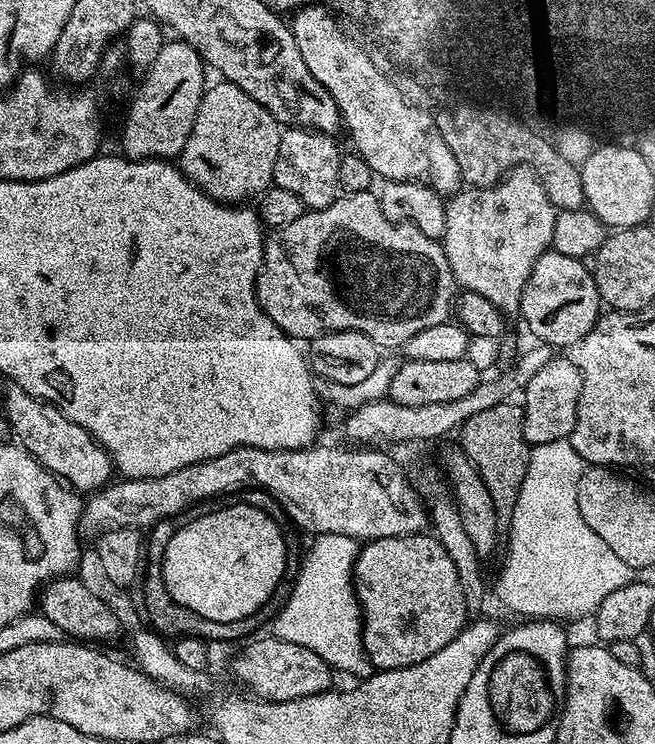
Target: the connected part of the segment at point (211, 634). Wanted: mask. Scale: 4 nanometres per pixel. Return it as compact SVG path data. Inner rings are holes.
M168 517L164 520L158 521L152 525L146 534L144 542L144 575L140 584L142 586L142 596L144 598L144 606L142 602L143 613L148 616L151 624L151 629L164 638L177 639L182 636L198 636L208 640L223 640L225 642L233 642L232 640L247 639L254 633L262 623L264 625L270 622L273 617L277 615L282 605L289 600L290 594L293 592L292 581L296 579L300 571L300 561L302 559L302 546L300 548L297 540L292 537L292 534L285 537L285 544L287 546L287 562L284 567L284 577L286 580L281 581L263 606L255 612L254 615L248 616L246 619L236 620L214 620L202 618L192 610L186 609L180 603L174 602L170 598L169 591L166 590L164 575L162 574L162 562L165 558L166 546L169 544L170 538L175 534L177 529L181 526L181 519L179 517Z

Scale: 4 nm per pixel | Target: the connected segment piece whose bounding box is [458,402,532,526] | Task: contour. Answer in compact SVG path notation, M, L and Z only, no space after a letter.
M505 402L490 406L490 410L481 410L458 429L459 443L472 457L482 482L486 482L486 490L490 490L490 502L494 502L496 522L500 526L512 523L512 511L518 502L532 453L524 437L524 405L512 403Z

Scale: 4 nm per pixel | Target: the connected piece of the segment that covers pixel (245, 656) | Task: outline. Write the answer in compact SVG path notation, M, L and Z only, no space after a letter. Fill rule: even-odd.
M275 638L258 639L245 643L245 648L237 656L235 653L230 664L230 668L248 683L253 697L261 700L293 700L329 691L330 666L314 650ZM252 642L253 644L250 644Z

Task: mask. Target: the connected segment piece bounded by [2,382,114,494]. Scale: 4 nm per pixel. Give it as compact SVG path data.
M11 382L5 385L2 412L8 418L8 427L15 439L46 471L53 472L69 489L80 494L95 493L113 479L114 465L108 451L96 443L85 428L63 416L60 409L48 401L31 396L22 390L22 386Z

